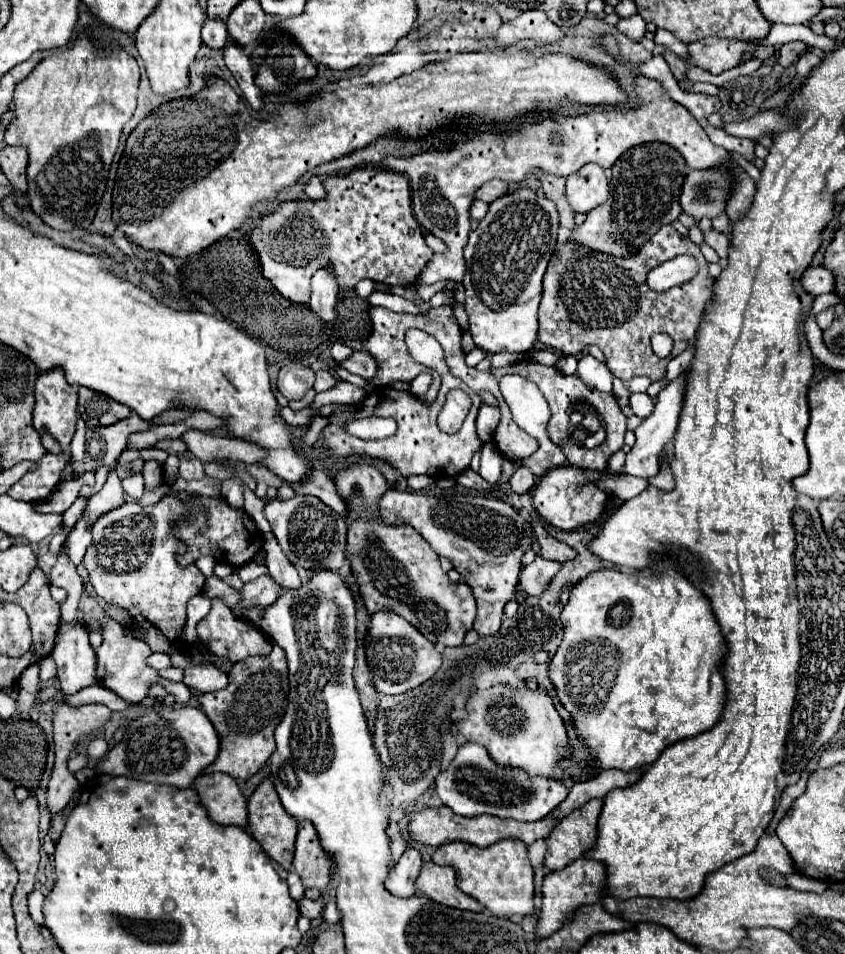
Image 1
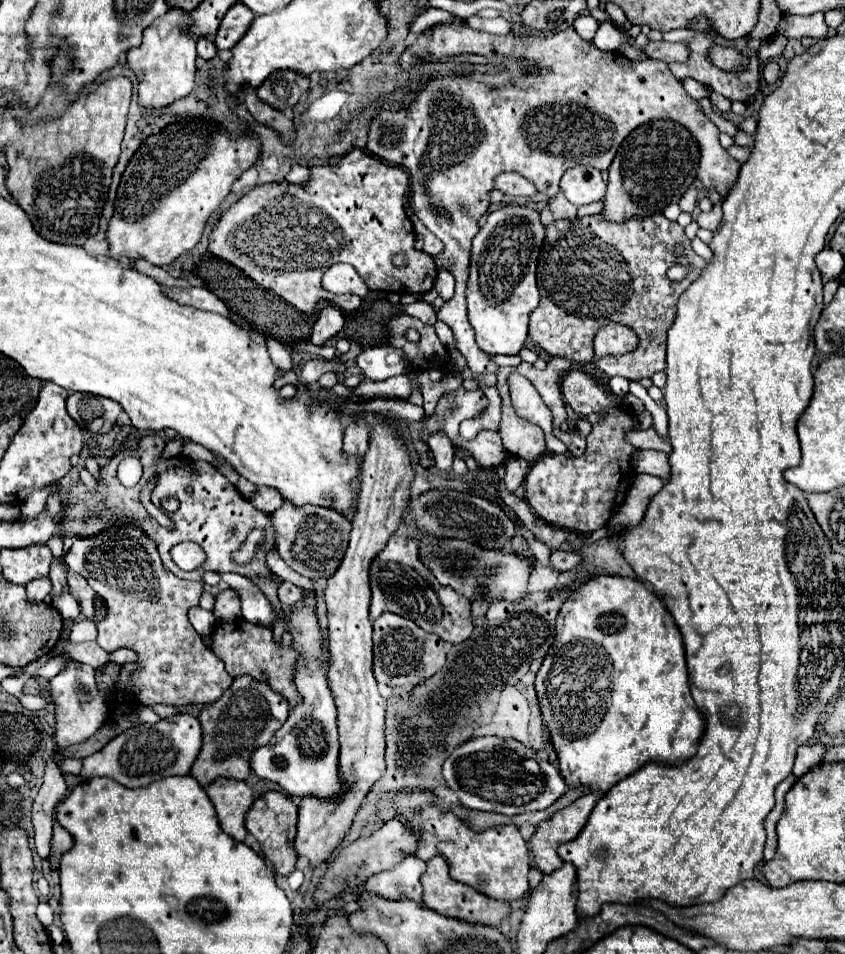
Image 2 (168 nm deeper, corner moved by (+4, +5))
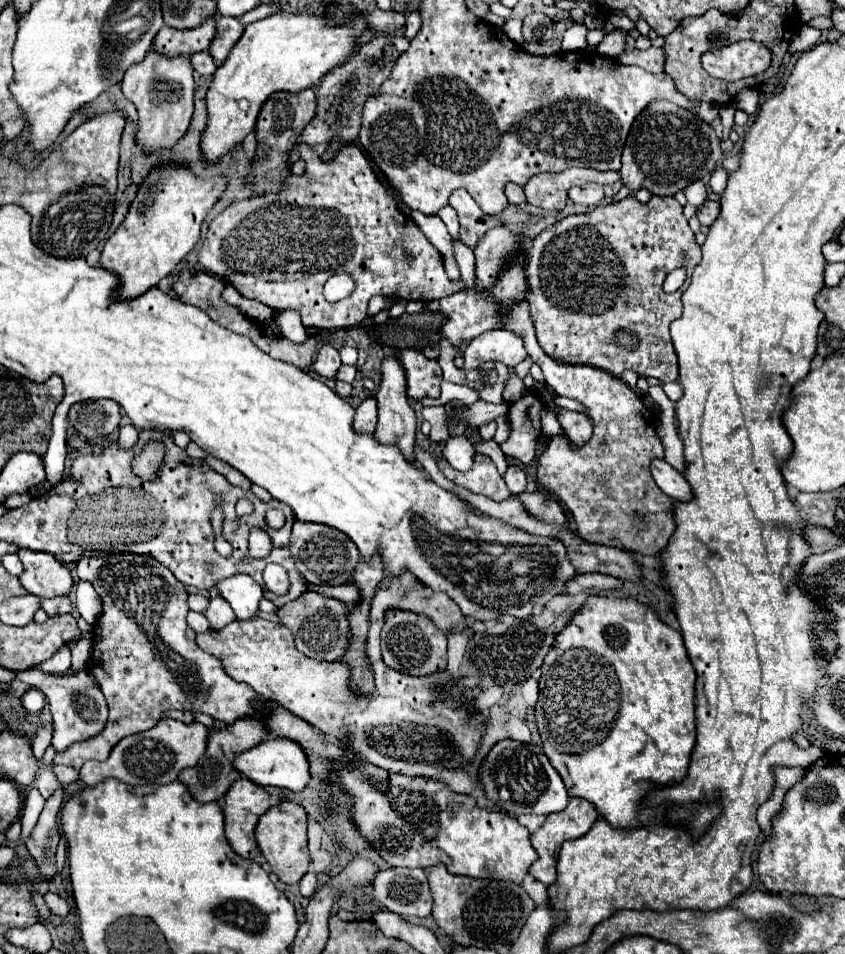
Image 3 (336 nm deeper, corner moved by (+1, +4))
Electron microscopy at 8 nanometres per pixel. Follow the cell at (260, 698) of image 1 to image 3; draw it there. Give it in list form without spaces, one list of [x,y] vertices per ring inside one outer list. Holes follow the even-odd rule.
[[[257,713],[255,717],[239,719],[239,721],[235,721],[233,725],[229,725],[229,727],[225,727],[225,729],[221,729],[221,731],[215,731],[215,729],[213,729],[211,735],[209,735],[209,743],[207,743],[205,755],[199,759],[199,763],[197,763],[195,767],[183,769],[183,773],[179,773],[179,781],[181,781],[181,783],[189,789],[189,793],[191,793],[197,801],[201,801],[201,803],[221,801],[221,799],[225,797],[227,789],[231,787],[231,783],[241,777],[241,775],[231,767],[233,759],[235,759],[239,753],[243,753],[243,751],[259,745],[259,743],[261,743],[263,739],[267,739],[267,737],[269,737],[269,733],[267,733],[267,729],[265,729],[263,715],[261,715],[261,713]]]

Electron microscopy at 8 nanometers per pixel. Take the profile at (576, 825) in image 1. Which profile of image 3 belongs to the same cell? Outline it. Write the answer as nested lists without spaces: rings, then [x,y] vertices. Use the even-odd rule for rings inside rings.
[[[569,799],[569,805],[567,805],[565,811],[547,815],[545,823],[531,835],[531,843],[533,843],[533,847],[535,847],[537,855],[539,855],[539,859],[531,865],[529,873],[531,873],[537,881],[541,881],[541,883],[545,883],[545,885],[555,883],[555,879],[557,879],[555,865],[557,865],[557,855],[559,855],[561,845],[563,845],[565,841],[569,841],[569,839],[579,839],[579,837],[583,837],[583,835],[591,829],[591,825],[595,823],[597,817],[599,817],[599,815],[597,815],[597,809],[595,809],[589,801],[585,801],[585,799]]]

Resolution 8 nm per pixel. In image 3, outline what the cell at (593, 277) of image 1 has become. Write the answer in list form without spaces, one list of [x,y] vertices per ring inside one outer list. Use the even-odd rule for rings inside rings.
[[[627,197],[627,199],[621,199],[617,203],[607,203],[607,205],[599,205],[597,209],[589,211],[589,213],[583,213],[583,215],[569,215],[565,217],[563,221],[557,221],[553,223],[551,227],[543,229],[533,241],[531,241],[531,247],[527,251],[527,283],[529,283],[529,293],[527,293],[527,301],[529,301],[529,307],[531,307],[531,319],[535,323],[535,331],[537,331],[537,339],[539,339],[539,345],[543,347],[543,351],[557,359],[557,361],[563,361],[563,363],[571,363],[571,365],[591,365],[591,367],[599,367],[603,371],[609,371],[613,375],[621,375],[625,369],[633,369],[637,371],[639,375],[643,377],[657,377],[661,383],[669,383],[669,381],[677,381],[679,379],[679,365],[677,365],[677,357],[675,357],[675,349],[673,349],[673,343],[671,343],[671,335],[669,335],[669,325],[681,317],[681,311],[683,311],[683,305],[681,305],[681,293],[683,293],[683,287],[687,289],[689,283],[691,283],[691,273],[693,269],[699,265],[701,261],[701,247],[695,243],[695,237],[693,237],[693,231],[689,229],[687,225],[687,219],[683,215],[683,205],[679,205],[679,201],[675,197],[651,197],[647,203],[641,203],[637,201],[635,197]],[[683,267],[687,271],[687,281],[683,283],[683,287],[675,293],[665,293],[663,291],[663,281],[665,277],[673,271],[673,269],[679,269]],[[615,331],[631,331],[637,335],[639,343],[637,347],[633,349],[625,349],[621,347],[617,341],[615,341]]]

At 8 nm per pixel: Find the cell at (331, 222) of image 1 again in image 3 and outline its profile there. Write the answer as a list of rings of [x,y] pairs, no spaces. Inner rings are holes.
[[[305,143],[299,145],[299,155],[307,163],[303,177],[287,177],[287,189],[279,193],[233,203],[209,223],[205,243],[197,257],[203,269],[227,279],[247,299],[255,299],[277,311],[295,309],[301,313],[305,327],[329,331],[359,325],[367,317],[367,303],[373,295],[433,301],[467,289],[461,279],[451,281],[447,277],[441,253],[427,241],[415,221],[397,209],[393,193],[383,187],[357,145],[345,145],[329,163],[321,161]],[[405,255],[411,255],[413,263],[405,263]],[[335,273],[349,273],[355,281],[355,291],[337,303],[329,303],[323,297],[323,285]]]

